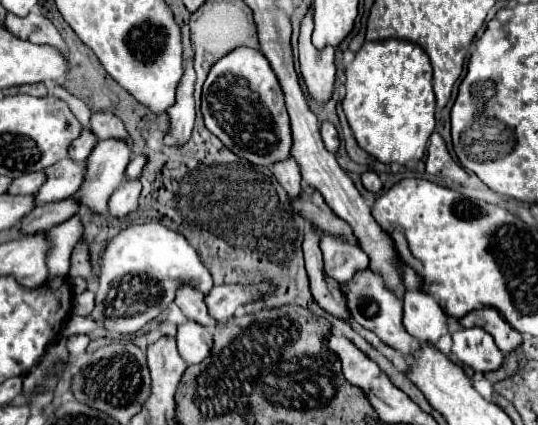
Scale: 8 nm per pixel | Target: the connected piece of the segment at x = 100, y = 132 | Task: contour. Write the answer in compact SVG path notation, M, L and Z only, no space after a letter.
M93 113L91 115L91 133L97 137L97 141L103 139L129 139L129 133L125 131L123 123L119 117L109 115L109 113Z

